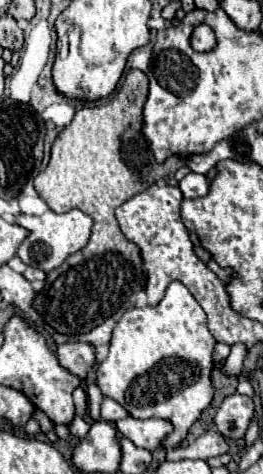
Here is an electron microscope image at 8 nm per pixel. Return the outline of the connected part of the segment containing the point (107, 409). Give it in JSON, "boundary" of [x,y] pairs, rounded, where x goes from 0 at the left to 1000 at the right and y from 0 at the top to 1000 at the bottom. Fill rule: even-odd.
{"boundary":[[[399,840],[384,852],[384,882],[407,890],[445,890],[460,882],[483,882],[490,869],[475,869],[475,861],[460,861],[460,852],[445,852],[422,840]]]}

